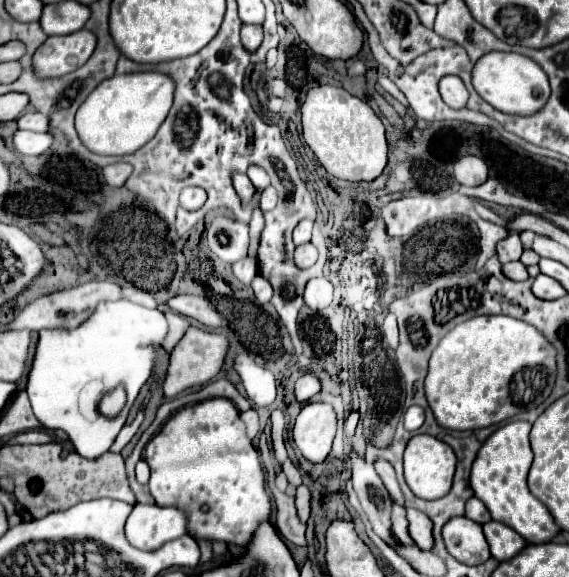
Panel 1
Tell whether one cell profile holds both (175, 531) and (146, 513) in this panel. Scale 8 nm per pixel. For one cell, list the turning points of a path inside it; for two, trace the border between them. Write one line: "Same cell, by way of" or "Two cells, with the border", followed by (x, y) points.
Same cell, by way of (161, 521)

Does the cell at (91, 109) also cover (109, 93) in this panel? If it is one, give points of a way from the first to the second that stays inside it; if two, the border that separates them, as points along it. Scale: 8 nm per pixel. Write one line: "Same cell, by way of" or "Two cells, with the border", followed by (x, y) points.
Same cell, by way of (99, 99)

